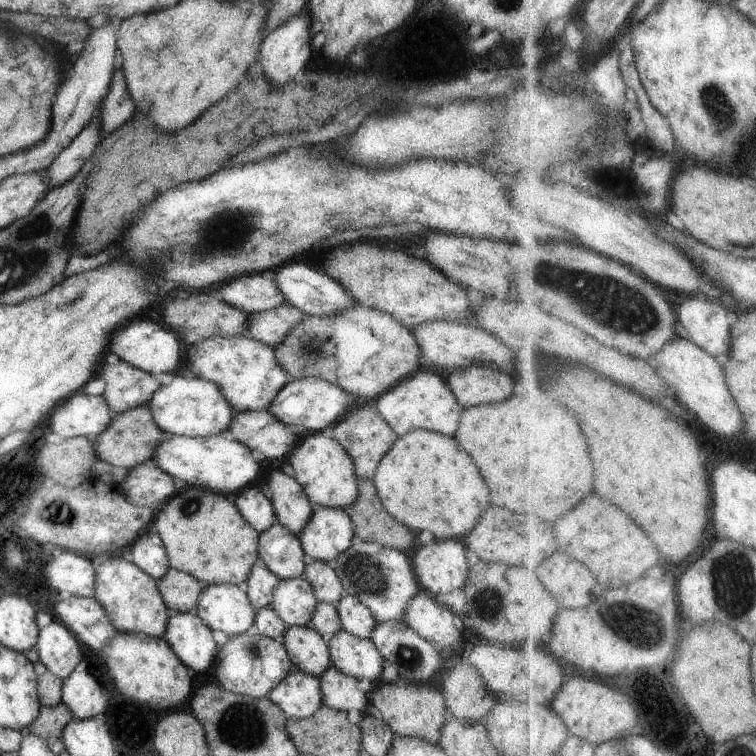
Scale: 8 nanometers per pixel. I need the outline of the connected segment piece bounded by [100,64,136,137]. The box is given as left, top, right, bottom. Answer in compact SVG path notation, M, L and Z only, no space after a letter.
M122 64L114 70L114 78L110 90L102 101L100 109L100 134L106 136L123 124L126 124L136 112L136 104L126 90L126 80L122 72Z

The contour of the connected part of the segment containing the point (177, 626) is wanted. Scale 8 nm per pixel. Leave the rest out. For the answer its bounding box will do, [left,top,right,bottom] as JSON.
[163,611,218,672]

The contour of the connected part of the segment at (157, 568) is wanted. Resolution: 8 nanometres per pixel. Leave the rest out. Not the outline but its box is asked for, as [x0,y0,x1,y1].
[120,529,171,580]

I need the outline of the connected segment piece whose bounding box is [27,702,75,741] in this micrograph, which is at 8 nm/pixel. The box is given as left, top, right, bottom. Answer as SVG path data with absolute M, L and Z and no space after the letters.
M60 702L58 706L40 708L40 716L35 724L30 724L28 730L32 734L40 736L43 740L56 740L62 738L62 730L66 724L70 724L75 716L66 704Z

